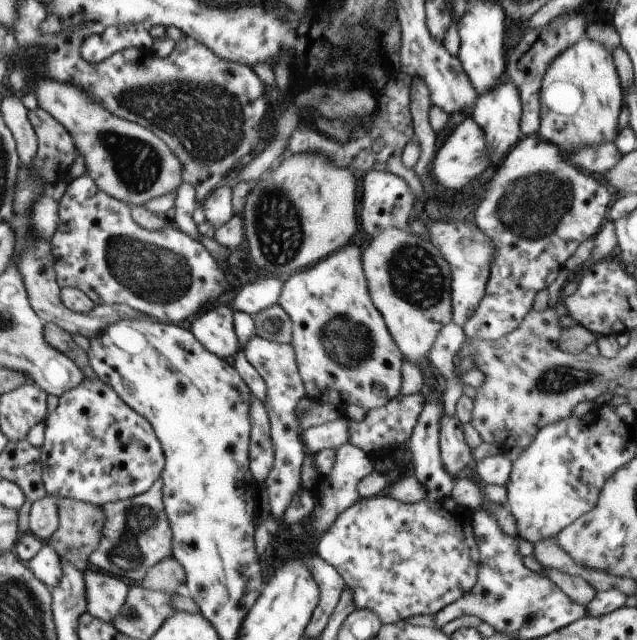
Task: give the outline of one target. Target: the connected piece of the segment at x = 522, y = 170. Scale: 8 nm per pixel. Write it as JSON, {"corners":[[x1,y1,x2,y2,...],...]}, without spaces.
{"corners":[[539,135,522,136,515,147,497,165,497,169,475,210,475,227,487,235,495,247,486,292,475,309,475,315,462,327,465,342,475,339,498,340,511,333,533,307,539,291,547,289,559,275,563,263,585,240,594,238,608,219,611,188,600,177,575,167,563,157,557,144]]}

